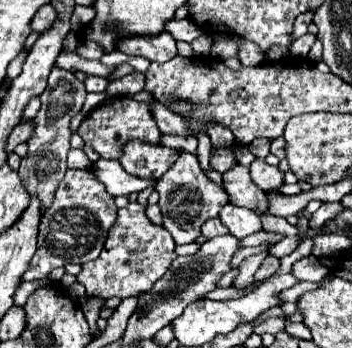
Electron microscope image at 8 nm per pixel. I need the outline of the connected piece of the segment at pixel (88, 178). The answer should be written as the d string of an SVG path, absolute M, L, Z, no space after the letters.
M67 169L63 181L57 187L53 203L41 217L41 229L37 235L37 251L31 259L23 281L47 279L49 273L67 263L89 263L99 257L107 233L115 223L117 207L113 197L103 189L103 183L91 173L91 169Z

